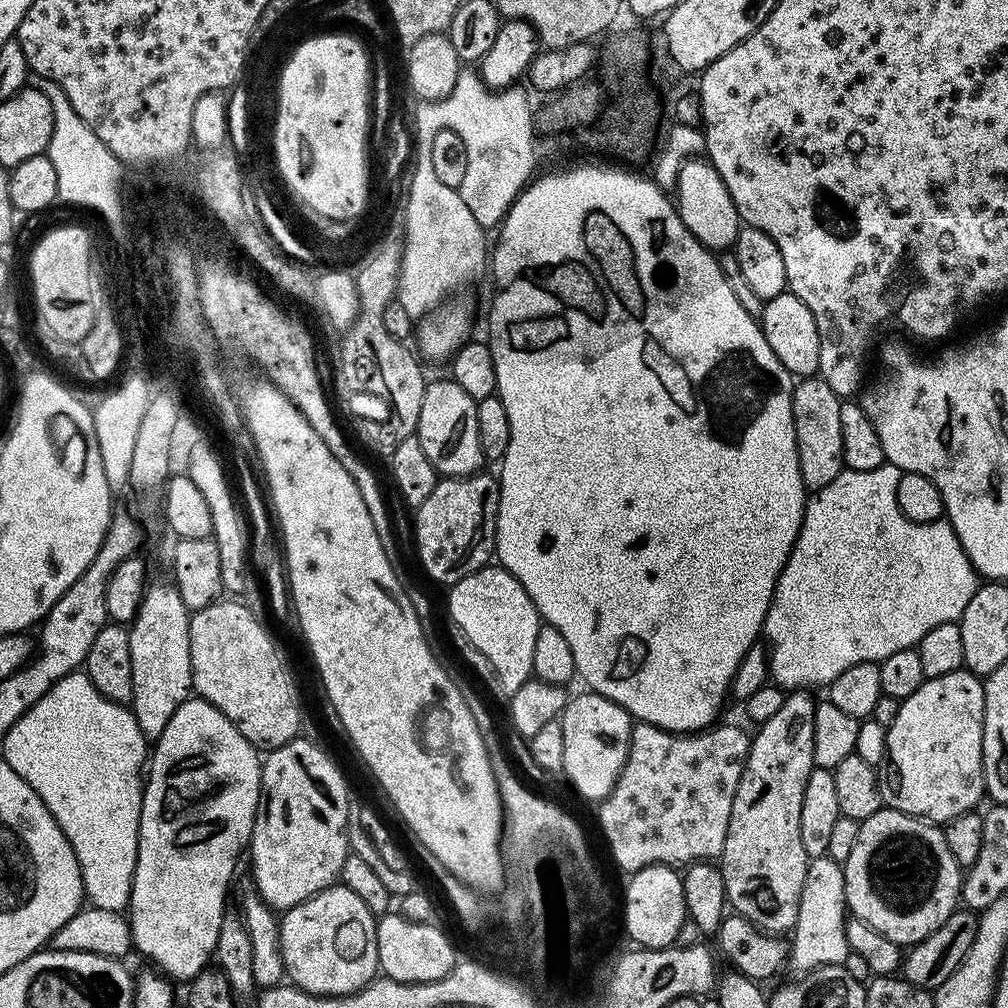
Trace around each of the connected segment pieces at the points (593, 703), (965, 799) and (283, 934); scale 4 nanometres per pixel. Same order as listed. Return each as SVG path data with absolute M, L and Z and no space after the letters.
M584 690L581 696L573 695L569 699L559 721L562 726L563 775L568 775L578 795L593 802L605 800L628 757L633 717L613 700Z
M961 670L925 679L924 684L918 686L918 690L914 690L914 694L910 694L910 698L900 701L898 714L894 718L892 725L888 728L888 761L879 769L880 789L882 790L882 798L884 799L885 805L894 810L898 810L902 814L919 816L921 820L931 820L933 822L947 822L958 818L962 814L973 811L973 809L977 807L976 803L982 798L985 799L986 796L986 789L984 787L984 759L982 758L983 729L984 685L981 677L976 676L973 672Z
M343 886L324 888L316 892L306 902L287 909L279 917L280 957L284 959L284 971L287 979L303 992L315 996L350 996L362 990L377 979L380 963L378 962L378 942L376 941L377 917L358 898Z

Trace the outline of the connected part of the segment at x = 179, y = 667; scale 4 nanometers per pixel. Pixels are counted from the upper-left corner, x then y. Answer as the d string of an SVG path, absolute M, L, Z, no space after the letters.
M152 583L145 589L145 594L140 600L139 610L129 627L130 636L130 670L134 674L132 699L130 707L138 726L142 730L145 740L156 741L166 730L166 722L174 718L174 710L182 706L193 695L192 663L190 662L189 622L191 615L187 606L182 602L175 585Z

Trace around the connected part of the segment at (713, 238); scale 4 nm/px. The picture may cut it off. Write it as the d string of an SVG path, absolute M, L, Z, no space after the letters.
M704 158L685 159L680 167L680 173L676 179L676 191L674 193L676 212L682 218L682 222L710 250L728 250L735 245L742 227L742 221L738 210L734 206L734 198L726 190L726 182L714 170L714 166Z

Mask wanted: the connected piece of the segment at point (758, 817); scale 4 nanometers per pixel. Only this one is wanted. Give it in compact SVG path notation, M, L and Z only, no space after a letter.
M792 690L785 695L782 706L774 713L774 718L769 718L766 723L759 725L751 737L752 745L746 758L746 766L742 770L742 778L738 778L738 790L734 794L734 806L730 814L730 826L726 830L726 846L720 852L718 857L718 867L724 885L728 900L733 903L735 915L746 918L761 932L769 934L788 934L796 926L798 918L798 902L802 898L802 882L806 882L806 870L808 869L809 856L806 850L802 850L802 833L800 823L802 822L802 794L806 794L806 778L810 778L812 769L816 767L814 762L814 714L816 713L817 701L812 700L813 693L808 690Z

